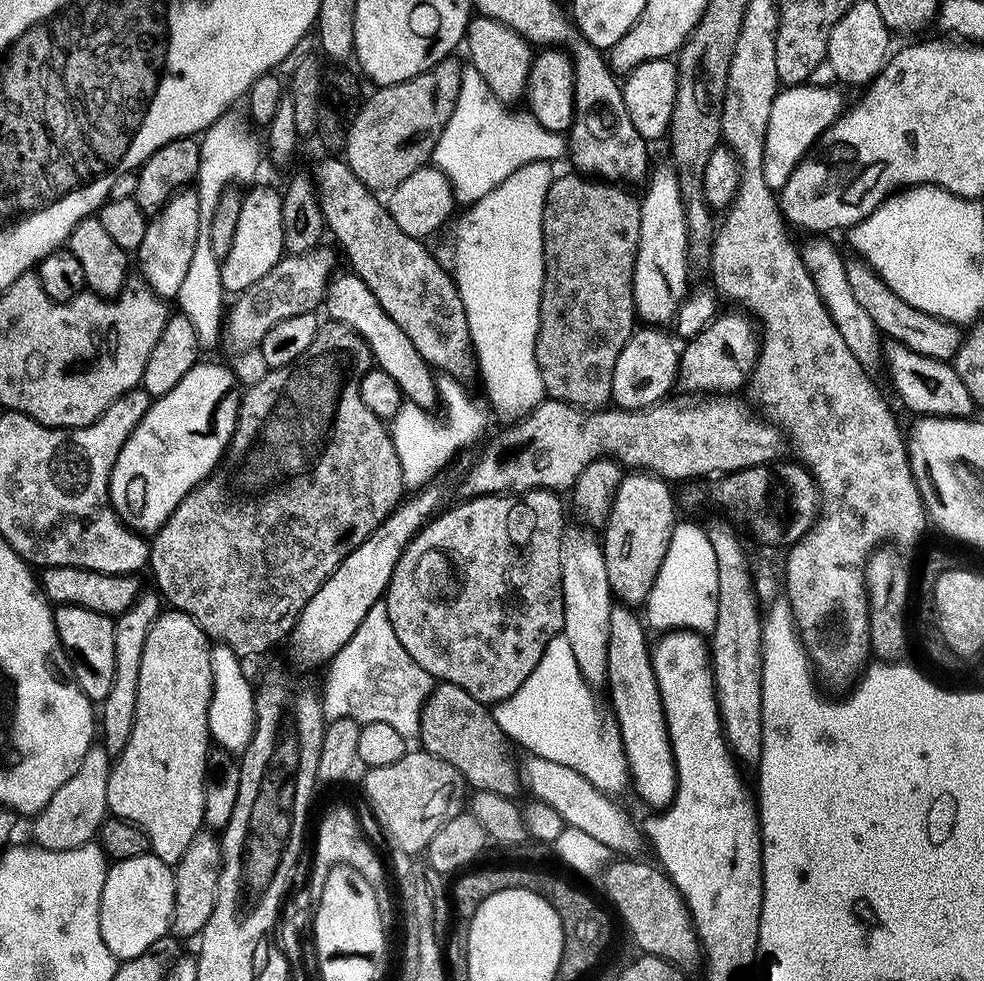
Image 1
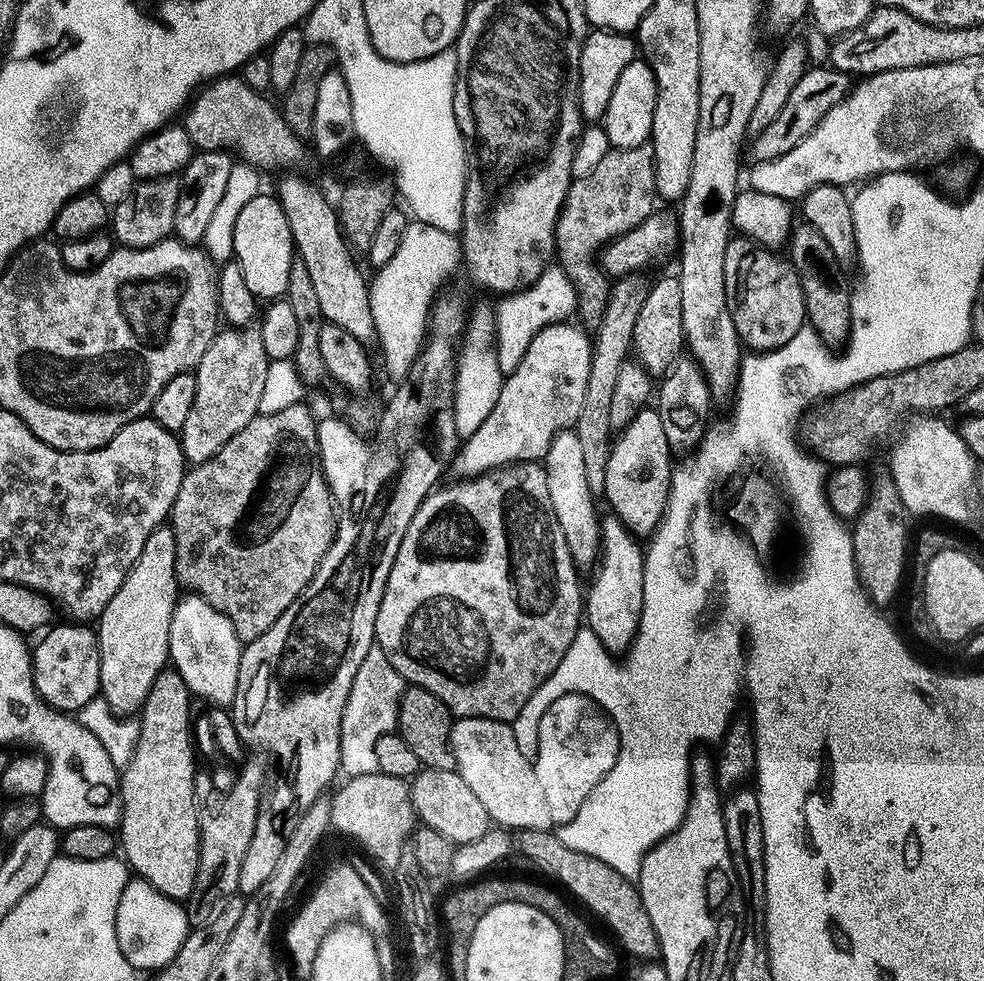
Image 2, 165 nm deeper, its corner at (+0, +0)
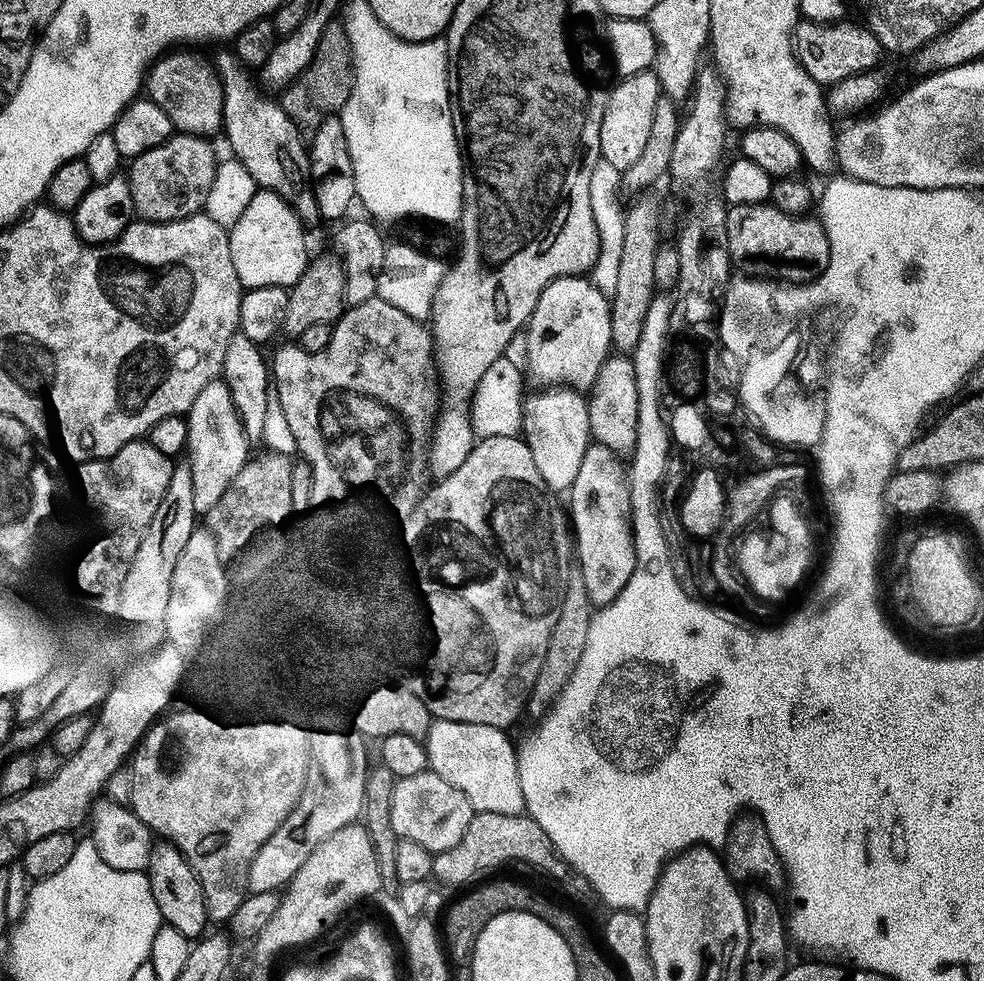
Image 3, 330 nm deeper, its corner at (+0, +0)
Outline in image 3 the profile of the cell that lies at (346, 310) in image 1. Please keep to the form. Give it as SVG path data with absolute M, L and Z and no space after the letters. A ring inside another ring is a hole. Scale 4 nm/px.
M231 51L218 53L214 67L220 74L220 85L224 91L222 136L232 147L231 155L250 170L250 178L254 178L256 185L283 198L305 225L311 226L315 220L319 221L321 215L312 189L308 150L305 141L300 141L300 129L290 122L275 99L262 94L257 81L248 77L251 76L249 69L243 67Z

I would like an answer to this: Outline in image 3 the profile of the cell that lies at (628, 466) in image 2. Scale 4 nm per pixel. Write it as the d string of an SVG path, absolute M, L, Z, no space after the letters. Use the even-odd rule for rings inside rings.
M612 354L606 362L602 362L602 370L598 370L598 378L587 393L586 403L591 439L595 443L605 444L621 458L631 457L636 451L639 432L639 396L638 382L629 355Z

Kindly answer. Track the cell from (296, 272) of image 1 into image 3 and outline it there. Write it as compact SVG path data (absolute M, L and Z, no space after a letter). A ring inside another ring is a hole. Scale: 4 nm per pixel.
M223 379L212 380L206 390L202 390L198 398L194 398L186 419L186 463L190 466L190 479L194 482L194 510L197 514L207 514L211 508L218 506L234 478L238 478L238 474L248 463L250 441L240 421L240 411L234 406L234 398Z

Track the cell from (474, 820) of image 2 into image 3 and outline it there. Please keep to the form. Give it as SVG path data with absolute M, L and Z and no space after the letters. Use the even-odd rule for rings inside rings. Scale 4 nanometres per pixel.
M431 770L397 780L390 794L390 826L394 826L396 837L418 842L418 846L433 854L458 846L473 815L474 809L466 794Z

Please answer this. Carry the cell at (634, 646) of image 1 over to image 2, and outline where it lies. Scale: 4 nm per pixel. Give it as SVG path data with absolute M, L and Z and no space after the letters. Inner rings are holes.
M608 514L608 517L603 517L602 523L600 525L600 555L598 557L598 563L595 565L594 571L596 571L596 577L592 580L592 585L587 585L586 588L586 599L582 604L582 616L586 621L586 626L589 628L593 634L598 638L598 642L602 642L602 646L607 652L613 654L624 654L627 653L628 649L632 647L632 644L636 640L636 631L640 629L640 619L642 618L642 602L644 601L644 554L645 549L640 548L641 541L637 537L633 536L629 532L627 526L624 525L615 515Z

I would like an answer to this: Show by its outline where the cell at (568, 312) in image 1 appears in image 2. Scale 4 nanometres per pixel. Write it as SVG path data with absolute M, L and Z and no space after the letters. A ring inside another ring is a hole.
M651 143L633 148L612 148L584 177L573 179L556 220L559 267L576 287L578 316L598 322L608 301L610 280L598 263L602 249L628 232L637 231L654 211L656 171Z

